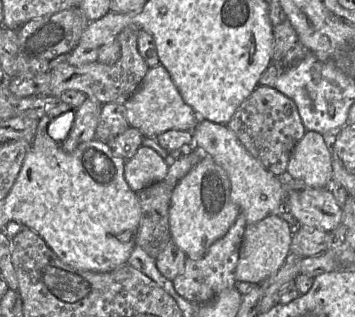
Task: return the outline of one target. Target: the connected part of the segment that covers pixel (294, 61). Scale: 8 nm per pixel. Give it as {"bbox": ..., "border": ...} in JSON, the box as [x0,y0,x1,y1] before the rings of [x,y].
{"bbox":[272,21,308,71],"border":[[[290,21],[273,26],[272,64],[279,71],[297,65],[308,54],[308,49],[299,40]]]}

